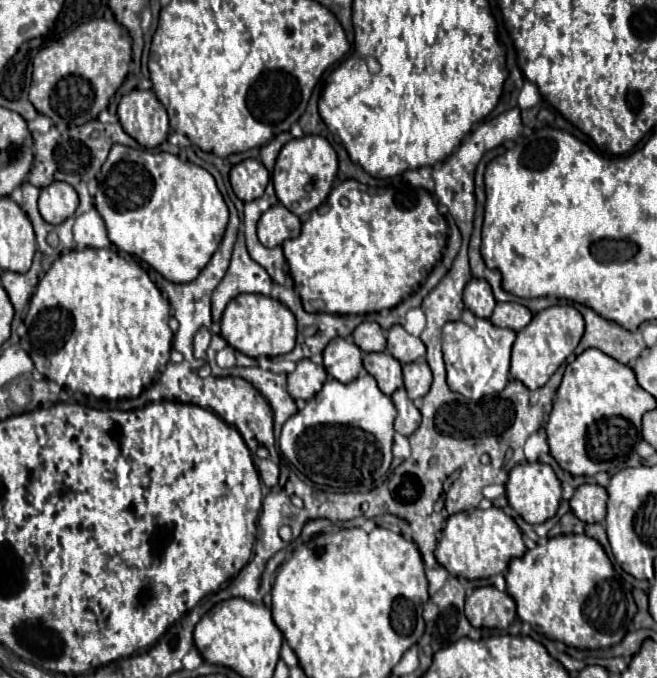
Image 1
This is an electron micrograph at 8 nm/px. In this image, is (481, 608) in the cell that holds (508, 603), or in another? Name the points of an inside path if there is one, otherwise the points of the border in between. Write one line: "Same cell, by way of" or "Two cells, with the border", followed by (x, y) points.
Same cell, by way of (487, 599)

